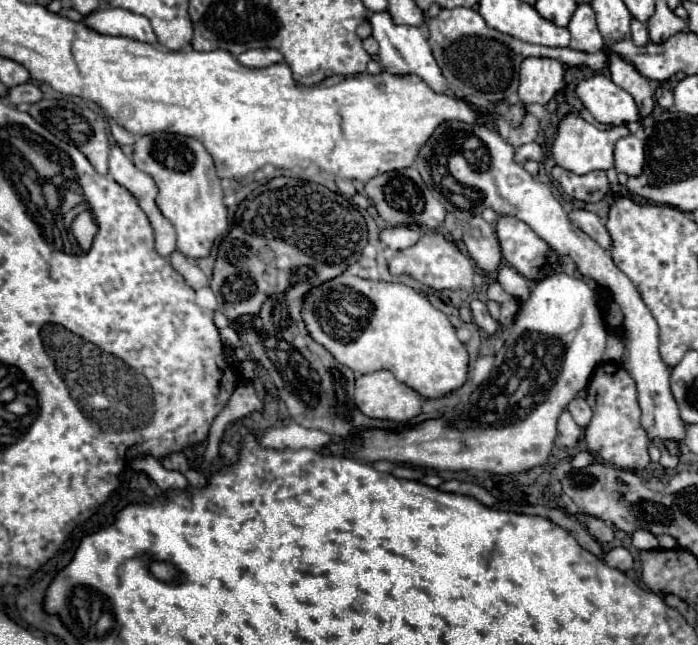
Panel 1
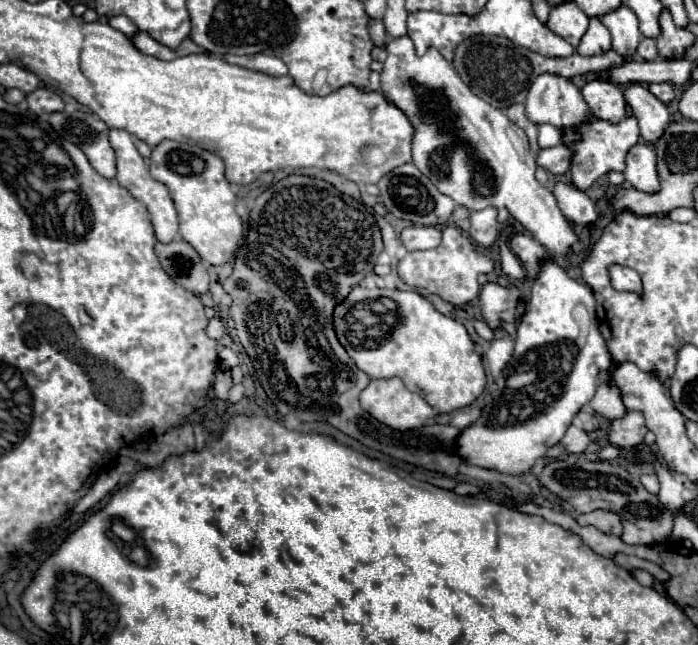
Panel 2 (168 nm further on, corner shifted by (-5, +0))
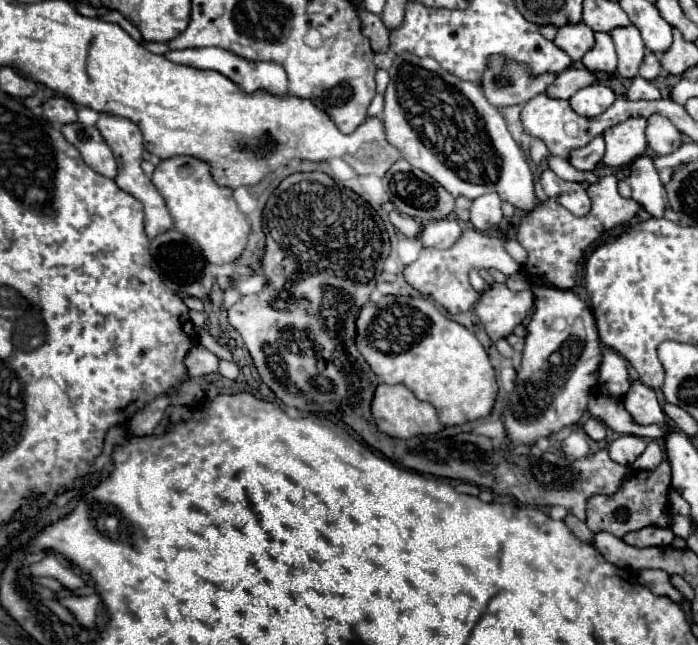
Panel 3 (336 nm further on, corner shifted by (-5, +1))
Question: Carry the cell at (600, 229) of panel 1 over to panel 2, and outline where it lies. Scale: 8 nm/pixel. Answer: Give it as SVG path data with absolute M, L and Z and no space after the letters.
M563 181L555 183L555 187L553 187L553 197L555 197L561 213L563 213L567 219L575 221L579 227L591 225L591 223L595 223L595 219L599 217L599 215L597 215L597 207L595 207L595 203L587 197L587 193L581 191L581 189L575 189L575 187L569 185L569 183L563 183Z

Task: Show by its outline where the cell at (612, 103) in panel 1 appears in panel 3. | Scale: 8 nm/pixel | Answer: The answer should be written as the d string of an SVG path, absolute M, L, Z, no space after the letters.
M591 84L575 92L569 102L579 116L599 116L615 102L615 92L605 84Z

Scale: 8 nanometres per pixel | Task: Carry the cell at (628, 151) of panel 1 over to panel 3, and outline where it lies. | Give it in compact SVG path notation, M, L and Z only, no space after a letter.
M643 154L631 164L631 174L629 174L629 184L633 188L631 198L643 204L643 208L653 214L655 218L661 218L665 212L665 190L663 182L659 180L659 172L653 164L653 158Z

